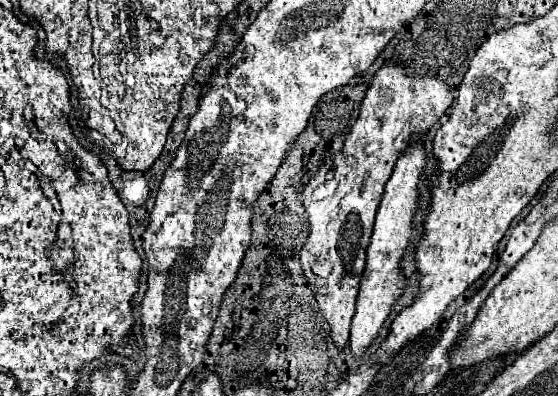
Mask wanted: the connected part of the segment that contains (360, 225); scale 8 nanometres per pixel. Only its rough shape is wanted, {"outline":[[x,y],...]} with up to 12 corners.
{"outline":[[380,67],[342,153],[300,197],[300,261],[340,349],[394,163],[444,117],[442,81]]}

